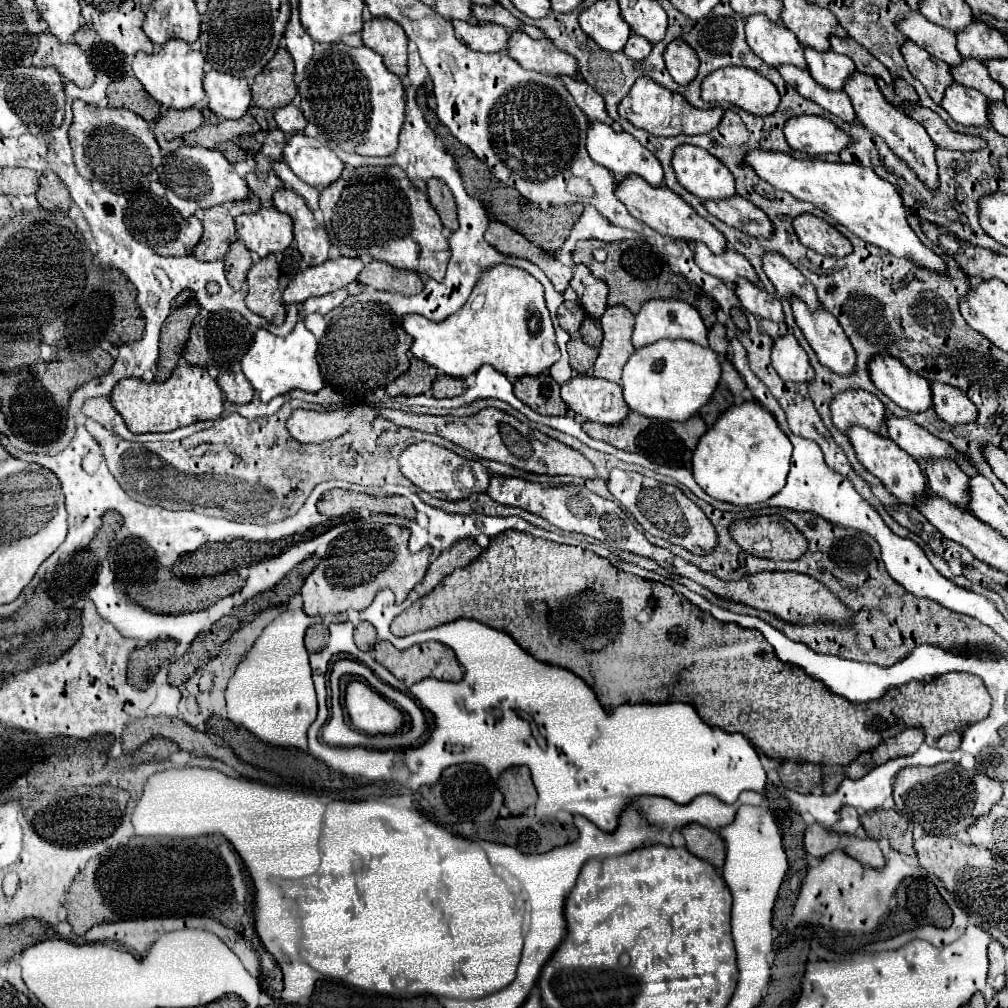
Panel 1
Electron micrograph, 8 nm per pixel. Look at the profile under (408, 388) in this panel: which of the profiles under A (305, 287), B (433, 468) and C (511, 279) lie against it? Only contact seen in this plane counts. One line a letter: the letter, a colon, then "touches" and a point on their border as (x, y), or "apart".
A: apart
B: apart
C: touches (425, 361)

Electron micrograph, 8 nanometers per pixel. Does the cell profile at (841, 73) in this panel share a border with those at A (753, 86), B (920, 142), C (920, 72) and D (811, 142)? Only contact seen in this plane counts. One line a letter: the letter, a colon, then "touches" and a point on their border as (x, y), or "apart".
A: apart
B: touches (847, 78)
C: apart
D: apart

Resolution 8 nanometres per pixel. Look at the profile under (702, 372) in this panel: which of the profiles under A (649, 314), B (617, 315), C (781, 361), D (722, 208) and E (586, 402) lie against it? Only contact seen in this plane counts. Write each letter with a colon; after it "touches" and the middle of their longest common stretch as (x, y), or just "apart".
A: touches (673, 338)
B: touches (625, 364)
C: apart
D: apart
E: touches (623, 397)

